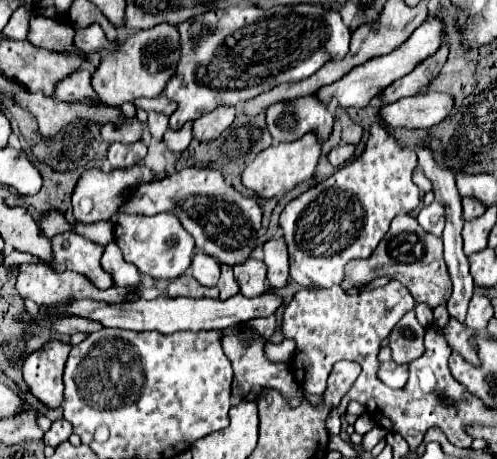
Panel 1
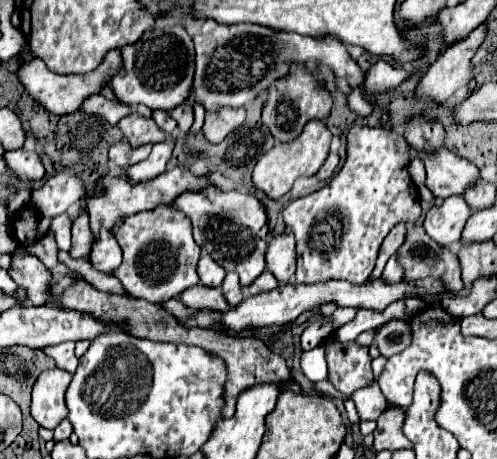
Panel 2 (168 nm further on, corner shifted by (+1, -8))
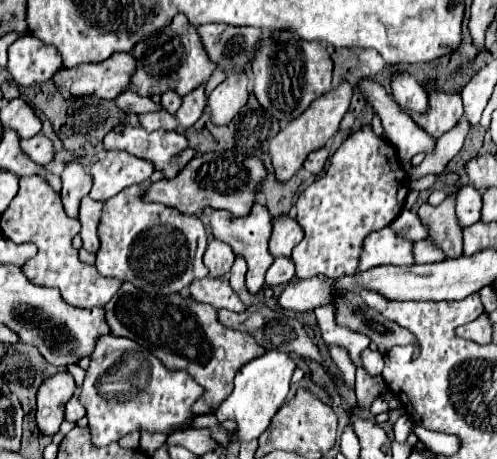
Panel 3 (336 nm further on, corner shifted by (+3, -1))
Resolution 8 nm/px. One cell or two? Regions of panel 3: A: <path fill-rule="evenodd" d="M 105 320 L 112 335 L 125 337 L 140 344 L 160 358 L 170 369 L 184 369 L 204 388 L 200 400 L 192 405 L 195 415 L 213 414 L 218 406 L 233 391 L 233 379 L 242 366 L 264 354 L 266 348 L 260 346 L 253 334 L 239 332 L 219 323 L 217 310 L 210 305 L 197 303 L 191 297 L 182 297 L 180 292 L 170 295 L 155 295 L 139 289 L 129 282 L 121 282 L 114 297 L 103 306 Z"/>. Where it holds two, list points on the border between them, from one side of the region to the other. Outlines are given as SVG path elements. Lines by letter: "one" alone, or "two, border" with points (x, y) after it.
A: one

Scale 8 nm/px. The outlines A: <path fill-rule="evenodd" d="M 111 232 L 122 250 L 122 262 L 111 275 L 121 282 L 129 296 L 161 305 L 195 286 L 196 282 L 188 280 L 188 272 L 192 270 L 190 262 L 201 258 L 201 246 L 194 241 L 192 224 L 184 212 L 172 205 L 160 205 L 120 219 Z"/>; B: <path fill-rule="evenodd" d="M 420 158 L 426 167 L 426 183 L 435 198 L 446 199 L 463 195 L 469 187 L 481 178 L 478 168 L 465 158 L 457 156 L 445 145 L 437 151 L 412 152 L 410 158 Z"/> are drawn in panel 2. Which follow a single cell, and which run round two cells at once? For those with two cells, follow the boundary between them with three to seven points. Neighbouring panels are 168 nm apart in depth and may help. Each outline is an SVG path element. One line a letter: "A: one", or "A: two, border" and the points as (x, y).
A: one
B: one

